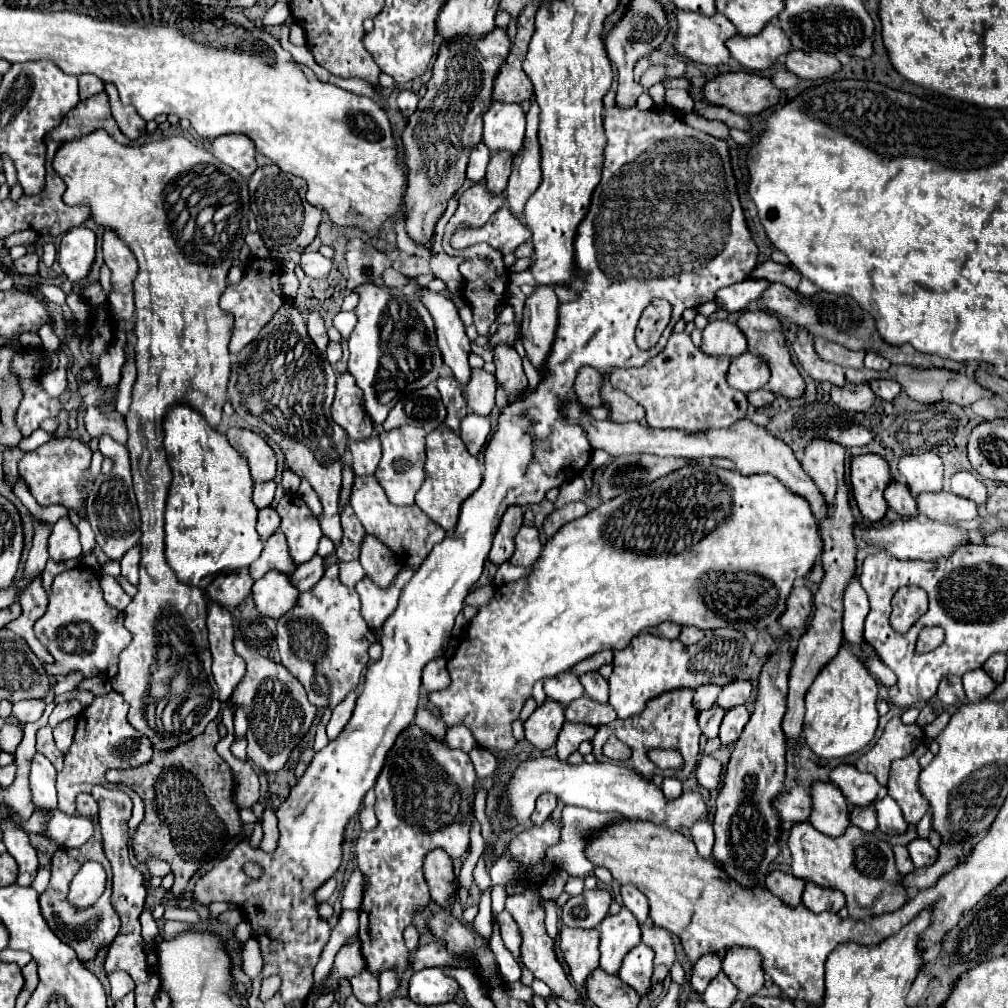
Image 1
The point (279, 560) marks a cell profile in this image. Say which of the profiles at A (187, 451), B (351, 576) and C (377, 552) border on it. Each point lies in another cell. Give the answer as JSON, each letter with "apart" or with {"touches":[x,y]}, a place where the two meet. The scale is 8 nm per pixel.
{"A":{"touches":[258,556]},"B":"apart","C":"apart"}

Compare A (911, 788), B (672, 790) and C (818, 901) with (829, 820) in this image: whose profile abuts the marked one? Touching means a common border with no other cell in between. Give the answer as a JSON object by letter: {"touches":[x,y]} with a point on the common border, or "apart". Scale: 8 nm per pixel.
{"A":"apart","B":"apart","C":"apart"}

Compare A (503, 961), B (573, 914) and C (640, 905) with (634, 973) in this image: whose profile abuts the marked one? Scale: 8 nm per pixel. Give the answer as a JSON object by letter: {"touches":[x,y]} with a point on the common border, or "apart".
{"A":"apart","B":"apart","C":"apart"}

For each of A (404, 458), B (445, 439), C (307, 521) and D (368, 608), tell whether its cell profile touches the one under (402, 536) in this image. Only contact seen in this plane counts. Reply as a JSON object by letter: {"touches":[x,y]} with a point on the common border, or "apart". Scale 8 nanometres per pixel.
{"A":{"touches":[387,495]},"B":{"touches":[431,518]},"C":"apart","D":{"touches":[409,566]}}

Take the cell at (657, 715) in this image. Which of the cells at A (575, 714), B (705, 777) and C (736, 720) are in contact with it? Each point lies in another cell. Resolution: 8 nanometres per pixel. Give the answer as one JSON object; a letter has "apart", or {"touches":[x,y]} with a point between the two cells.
{"A":{"touches":[607,723]},"B":{"touches":[694,766]},"C":"apart"}

